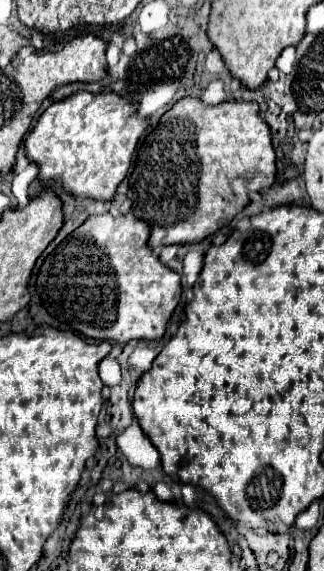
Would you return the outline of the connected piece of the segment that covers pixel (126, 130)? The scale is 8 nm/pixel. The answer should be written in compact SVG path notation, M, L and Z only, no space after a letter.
M75 92L67 96L65 100L53 102L39 118L37 126L29 132L25 148L27 156L39 164L39 178L47 182L45 178L55 178L59 184L69 190L75 196L89 196L95 200L111 200L115 196L117 186L125 178L131 158L135 152L135 146L143 132L147 130L149 120L137 116L137 106L133 100L119 96L115 92Z

